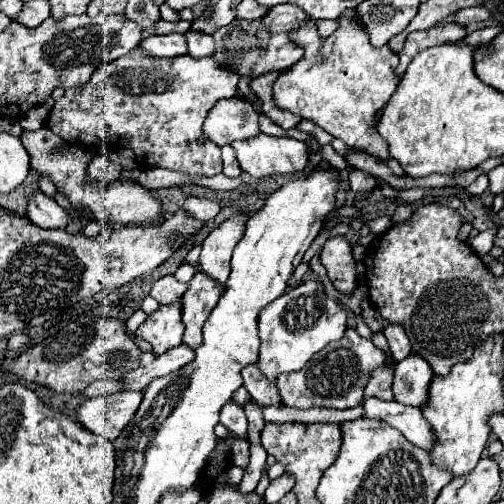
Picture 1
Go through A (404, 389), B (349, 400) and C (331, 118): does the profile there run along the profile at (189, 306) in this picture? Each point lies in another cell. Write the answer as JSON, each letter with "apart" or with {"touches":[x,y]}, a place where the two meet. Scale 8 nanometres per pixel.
{"A":"apart","B":"apart","C":"apart"}

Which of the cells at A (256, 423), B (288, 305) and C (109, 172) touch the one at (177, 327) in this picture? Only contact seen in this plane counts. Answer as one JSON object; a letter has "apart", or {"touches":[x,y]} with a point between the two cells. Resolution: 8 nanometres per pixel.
{"A":"apart","B":"apart","C":"apart"}

